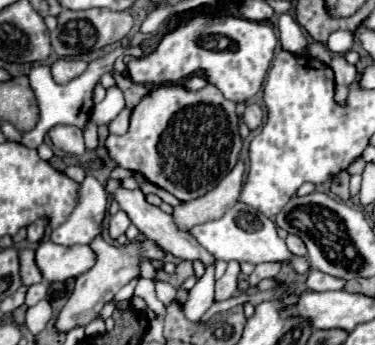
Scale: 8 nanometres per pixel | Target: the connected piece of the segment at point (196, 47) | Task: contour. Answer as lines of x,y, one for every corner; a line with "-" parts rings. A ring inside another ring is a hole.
196,16
168,32
150,56
130,60
128,76
136,84
164,84
184,80
196,70
204,70
208,82
228,100
246,102
262,88
276,44
278,38
266,22
252,22
234,16

